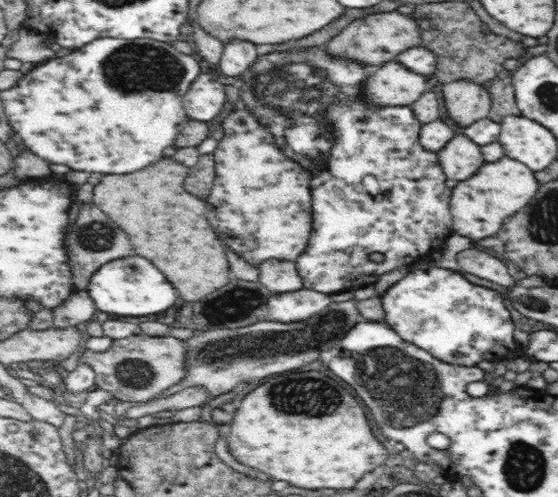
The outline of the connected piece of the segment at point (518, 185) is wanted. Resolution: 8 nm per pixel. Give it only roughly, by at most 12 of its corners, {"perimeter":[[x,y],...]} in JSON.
{"perimeter":[[506,155],[451,189],[454,232],[495,235],[539,190]]}

